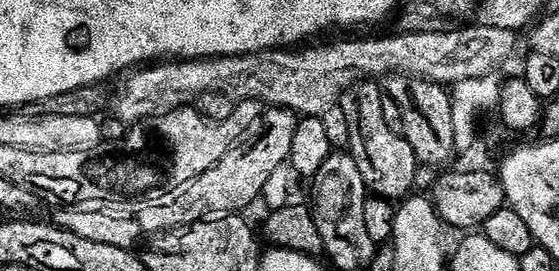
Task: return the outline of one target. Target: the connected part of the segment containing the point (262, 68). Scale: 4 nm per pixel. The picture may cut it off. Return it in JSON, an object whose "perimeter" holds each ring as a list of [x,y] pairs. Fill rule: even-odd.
{"perimeter":[[[468,25],[449,33],[394,34],[384,39],[347,39],[328,47],[276,49],[260,51],[257,55],[147,65],[124,78],[128,79],[123,88],[113,95],[113,109],[115,105],[115,115],[123,125],[130,125],[194,104],[201,93],[212,91],[236,101],[264,99],[264,104],[286,107],[299,117],[321,117],[342,100],[354,83],[375,81],[392,73],[416,75],[418,79],[444,85],[486,80],[487,75],[493,74],[514,53],[517,39],[514,31],[482,25]]]}

